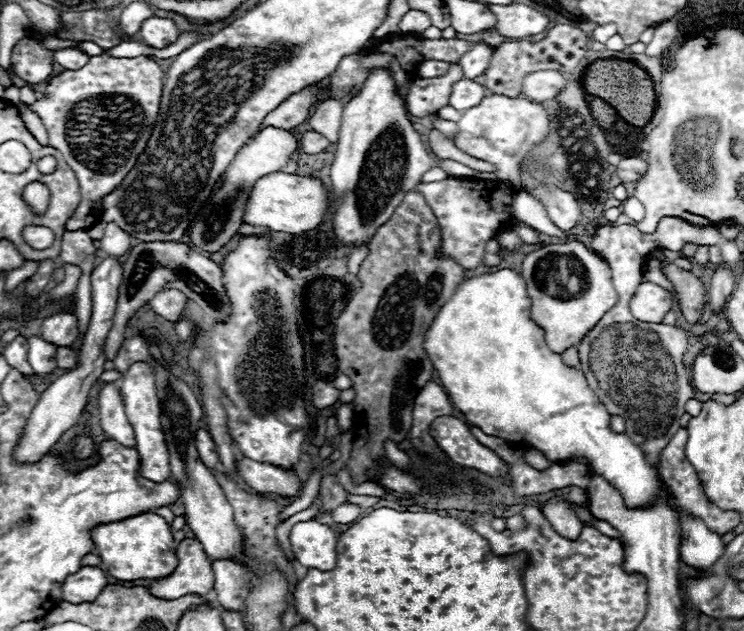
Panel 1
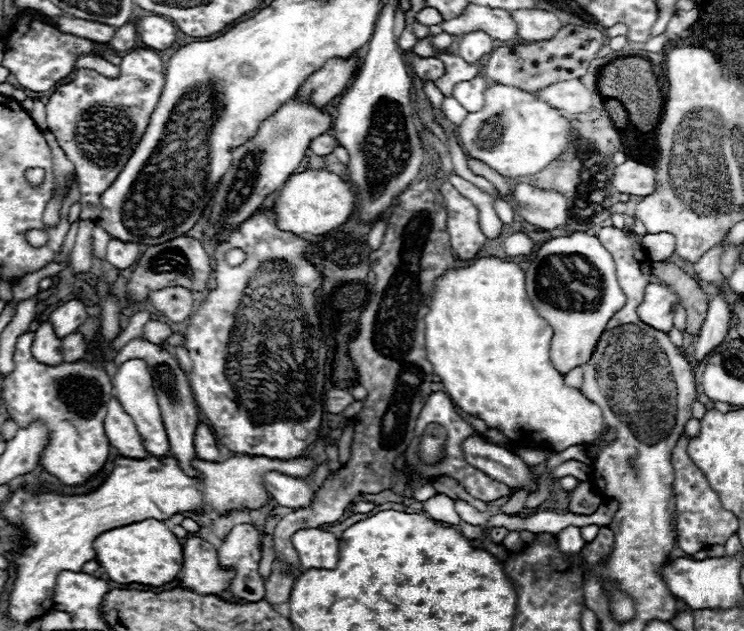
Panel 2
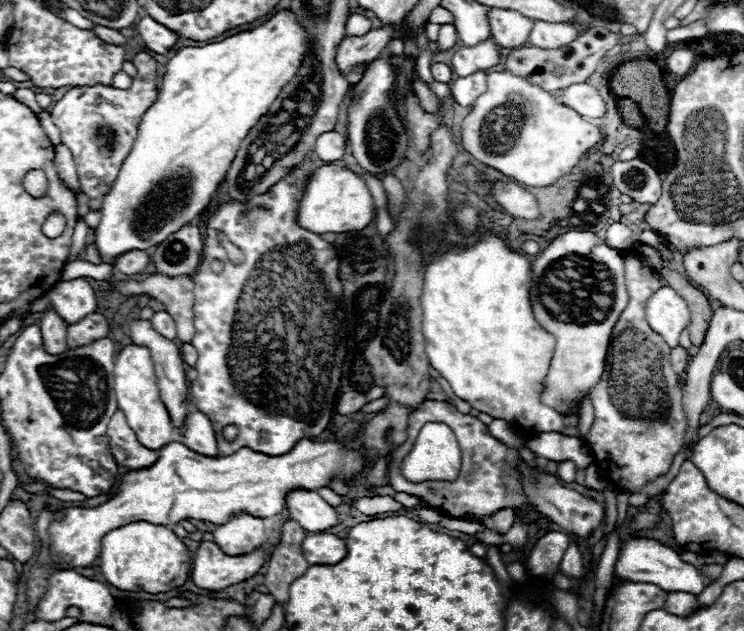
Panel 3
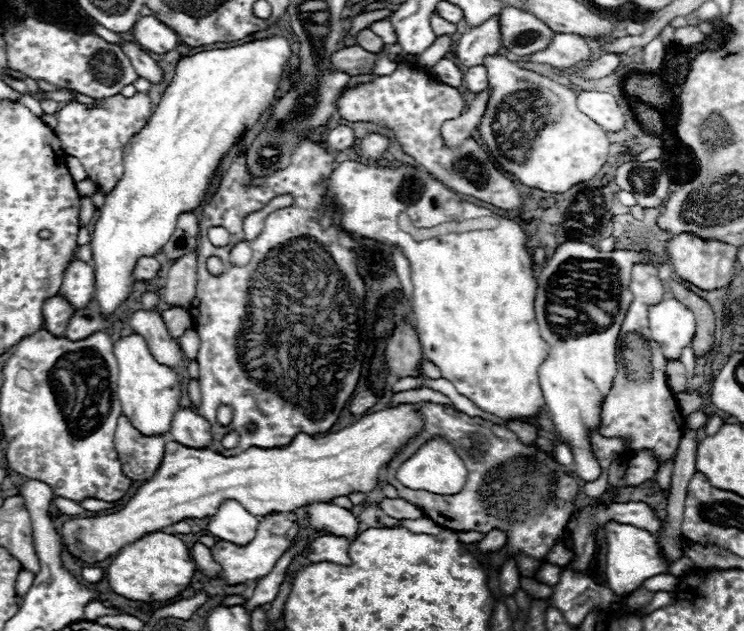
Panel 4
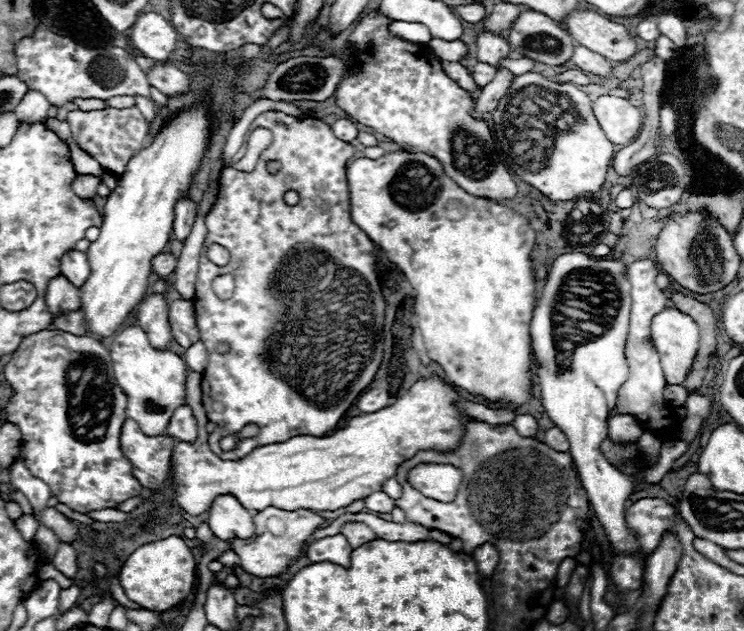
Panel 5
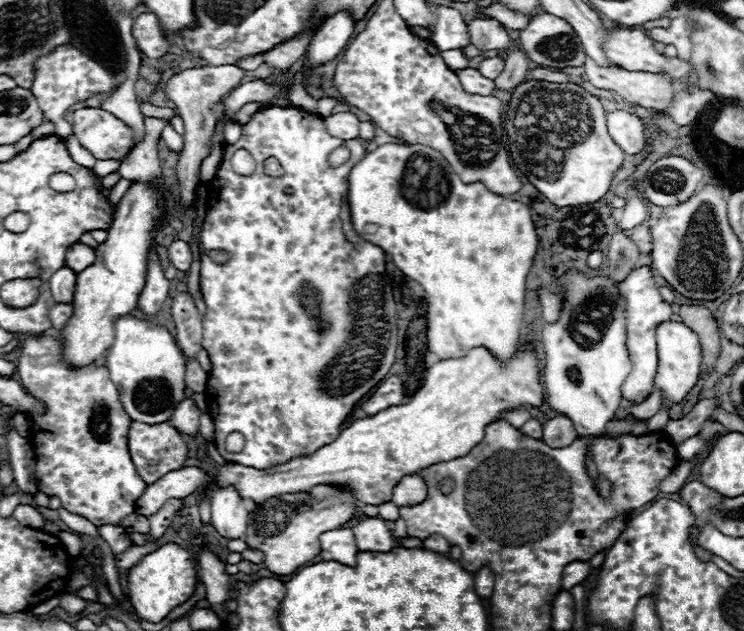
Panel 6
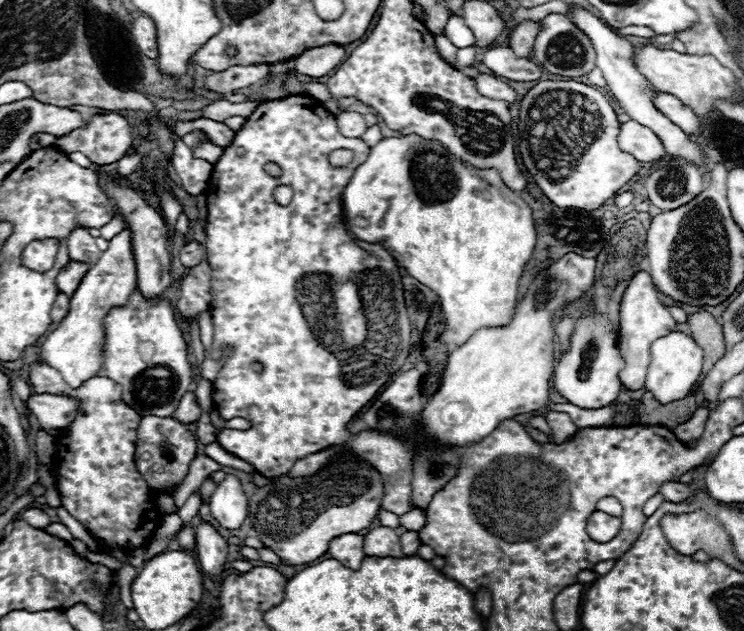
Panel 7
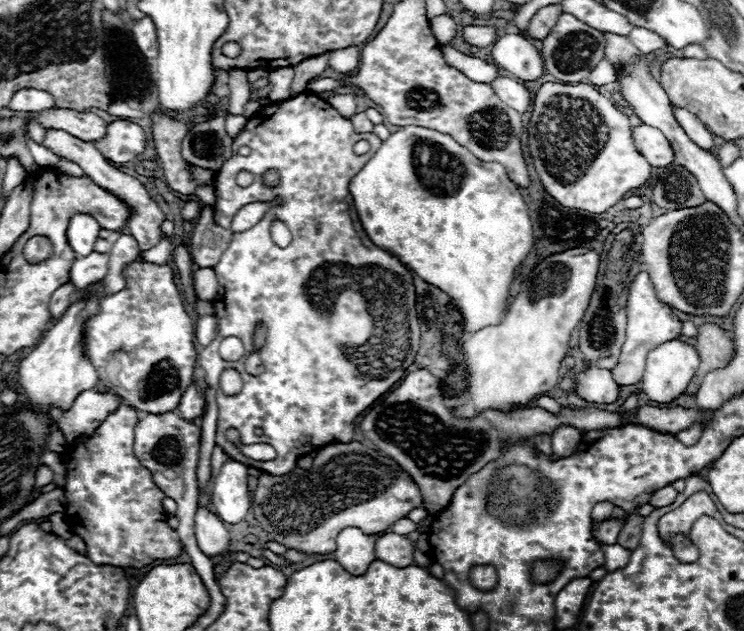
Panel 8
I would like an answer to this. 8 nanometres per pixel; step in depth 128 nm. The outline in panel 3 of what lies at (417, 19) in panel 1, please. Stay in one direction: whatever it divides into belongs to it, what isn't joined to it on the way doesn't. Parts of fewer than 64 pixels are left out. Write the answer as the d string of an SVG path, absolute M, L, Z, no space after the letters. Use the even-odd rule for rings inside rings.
M436 8L436 10L432 10L432 16L428 18L428 22L430 24L454 24L454 16L452 16L452 12L450 10L446 10L446 8Z

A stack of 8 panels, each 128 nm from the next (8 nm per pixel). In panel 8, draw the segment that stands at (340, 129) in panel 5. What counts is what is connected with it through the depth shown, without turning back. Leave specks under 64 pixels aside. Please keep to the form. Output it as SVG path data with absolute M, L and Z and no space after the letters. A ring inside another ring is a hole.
M364 112L354 114L350 120L352 120L352 126L356 128L356 132L372 132L372 128L374 128L374 124L366 118Z

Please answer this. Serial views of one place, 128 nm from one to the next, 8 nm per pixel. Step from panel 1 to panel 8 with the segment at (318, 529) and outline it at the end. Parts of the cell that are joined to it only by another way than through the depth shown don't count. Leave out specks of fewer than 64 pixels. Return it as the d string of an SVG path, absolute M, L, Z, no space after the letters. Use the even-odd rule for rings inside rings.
M346 528L336 538L334 560L342 564L346 572L352 572L356 576L364 574L368 566L376 560L374 544L376 544L376 536L364 534L358 528Z

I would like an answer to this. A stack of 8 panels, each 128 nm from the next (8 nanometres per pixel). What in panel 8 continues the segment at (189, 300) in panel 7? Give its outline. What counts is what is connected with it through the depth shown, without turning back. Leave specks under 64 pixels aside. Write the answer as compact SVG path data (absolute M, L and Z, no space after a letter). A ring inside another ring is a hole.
M198 268L194 272L194 290L198 300L214 300L218 294L218 278L212 268Z

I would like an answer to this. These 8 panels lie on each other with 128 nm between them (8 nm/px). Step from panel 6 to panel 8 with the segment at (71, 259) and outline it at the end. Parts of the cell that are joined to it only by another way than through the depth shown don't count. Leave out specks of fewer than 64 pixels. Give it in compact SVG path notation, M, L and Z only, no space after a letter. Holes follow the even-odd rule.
M74 214L68 226L68 244L78 256L88 256L94 250L94 242L98 240L100 224L90 214Z

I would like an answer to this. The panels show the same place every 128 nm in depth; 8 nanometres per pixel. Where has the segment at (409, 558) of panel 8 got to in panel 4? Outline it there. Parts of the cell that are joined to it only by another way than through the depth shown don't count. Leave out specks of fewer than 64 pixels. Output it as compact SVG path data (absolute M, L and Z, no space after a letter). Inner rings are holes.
M310 504L306 506L306 512L310 516L310 524L314 530L332 532L334 536L344 536L350 542L358 536L358 518L336 504Z

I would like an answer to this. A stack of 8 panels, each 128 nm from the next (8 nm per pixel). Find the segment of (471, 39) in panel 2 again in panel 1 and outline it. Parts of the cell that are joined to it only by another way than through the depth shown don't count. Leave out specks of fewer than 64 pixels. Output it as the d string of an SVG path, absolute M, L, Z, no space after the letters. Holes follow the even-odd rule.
M476 42L472 50L468 50L462 58L460 58L460 66L464 68L464 76L468 80L474 80L476 76L484 74L488 68L488 62L492 58L492 48L486 42Z

